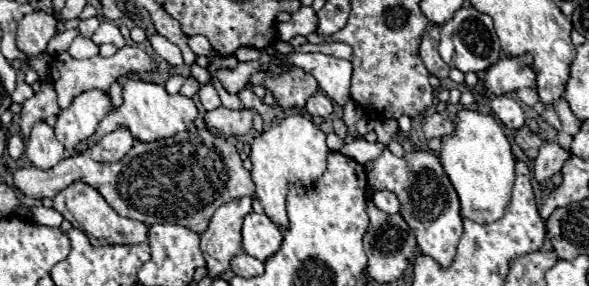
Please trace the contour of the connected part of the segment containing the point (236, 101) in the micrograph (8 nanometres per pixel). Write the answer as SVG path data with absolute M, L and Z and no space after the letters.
M217 77L212 79L212 84L214 87L216 87L216 90L218 91L222 106L232 109L232 110L244 110L246 109L243 104L241 103L239 97L237 95L230 95L222 86L220 81Z

